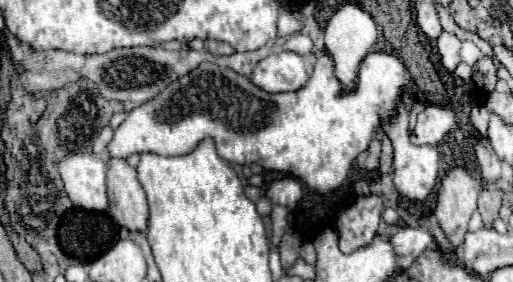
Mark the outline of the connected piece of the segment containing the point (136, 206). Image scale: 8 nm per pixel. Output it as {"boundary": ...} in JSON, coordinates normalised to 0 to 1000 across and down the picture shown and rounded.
{"boundary":[[[242,560],[211,567],[211,709],[214,766],[226,794],[253,823],[285,816],[288,801],[288,723],[285,688],[265,631],[265,596],[257,596]]]}

